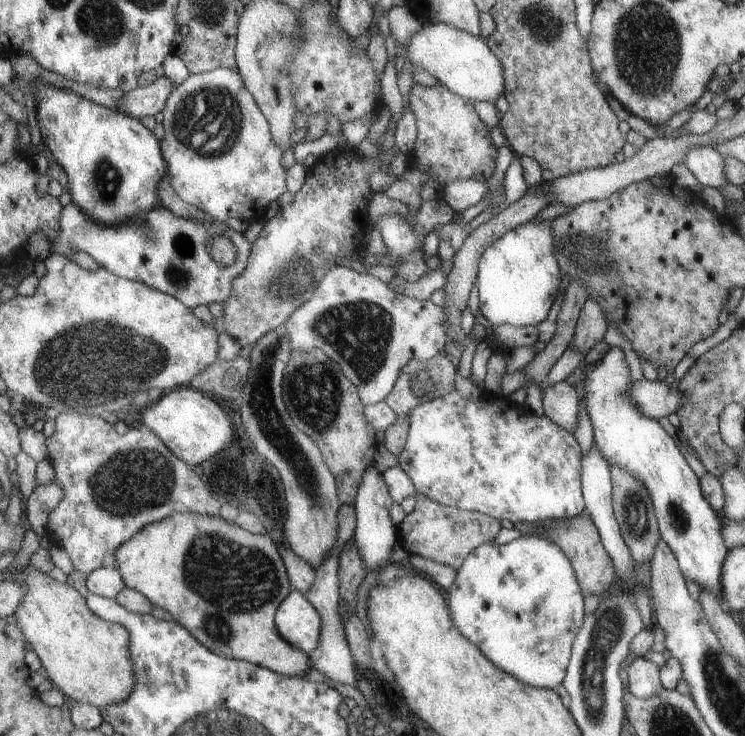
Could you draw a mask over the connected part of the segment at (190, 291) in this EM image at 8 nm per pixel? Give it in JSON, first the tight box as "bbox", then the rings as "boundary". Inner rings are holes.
{"bbox":[51,202,252,309],"boundary":[[[72,202],[65,206],[61,223],[61,236],[51,252],[66,256],[72,249],[87,252],[112,274],[154,287],[191,309],[200,304],[224,303],[232,292],[233,278],[246,270],[252,254],[252,244],[244,233],[228,227],[225,222],[210,215],[204,215],[202,220],[184,218],[160,205],[144,211],[143,216],[138,213],[131,219],[108,226]],[[143,222],[153,232],[152,237],[141,232]],[[216,235],[228,237],[237,246],[237,258],[232,266],[221,267],[208,254],[207,242]]]}

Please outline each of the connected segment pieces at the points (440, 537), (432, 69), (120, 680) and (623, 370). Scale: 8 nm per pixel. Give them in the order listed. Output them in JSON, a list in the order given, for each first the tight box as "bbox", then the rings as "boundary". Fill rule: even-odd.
[{"bbox":[398,492,500,571],"boundary":[[[418,492],[414,497],[414,510],[404,517],[398,527],[400,542],[410,555],[420,554],[424,558],[451,566],[457,571],[477,546],[492,543],[496,534],[500,532],[500,522],[490,515],[449,507]]]},{"bbox":[401,21,505,102],"boundary":[[[430,21],[429,25],[422,24],[410,39],[407,46],[407,52],[402,59],[401,64],[404,67],[408,63],[411,65],[413,75],[417,68],[423,68],[434,76],[440,83],[449,87],[451,91],[474,101],[496,102],[497,98],[505,94],[505,67],[504,62],[498,58],[497,53],[489,46],[489,43],[478,35],[470,34],[469,32],[460,30],[458,27]]]},{"bbox":[4,564,134,709],"boundary":[[[29,564],[15,571],[8,571],[6,568],[4,577],[12,578],[16,583],[27,587],[28,594],[15,615],[18,617],[20,628],[26,633],[33,650],[39,655],[55,686],[62,689],[72,702],[80,701],[101,709],[129,697],[133,692],[134,671],[129,655],[130,635],[125,626],[98,616],[90,608],[85,594],[82,594],[72,583],[59,582],[36,565]]]},{"bbox":[584,346,729,605],"boundary":[[[610,346],[608,352],[595,362],[594,368],[584,374],[584,406],[593,424],[593,442],[598,447],[600,454],[606,459],[610,468],[618,466],[629,475],[640,479],[649,492],[655,513],[657,514],[661,539],[669,543],[674,554],[677,554],[681,569],[685,571],[686,578],[696,581],[699,586],[715,592],[719,596],[721,605],[721,566],[729,554],[722,534],[724,528],[724,517],[710,506],[704,492],[700,492],[700,483],[684,456],[680,454],[676,442],[666,434],[666,430],[660,426],[658,420],[645,415],[631,399],[629,389],[633,386],[630,369],[624,356],[624,351],[619,346]]]}]

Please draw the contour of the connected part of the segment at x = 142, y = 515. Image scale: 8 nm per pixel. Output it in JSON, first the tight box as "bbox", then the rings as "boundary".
{"bbox":[46,411,220,575],"boundary":[[[68,411],[57,416],[56,430],[47,440],[50,461],[56,470],[55,479],[66,489],[66,496],[51,514],[46,543],[63,547],[70,554],[76,568],[89,575],[102,567],[116,567],[113,554],[144,525],[172,513],[220,514],[220,502],[210,494],[200,476],[187,462],[178,460],[177,455],[154,432],[130,429],[121,435],[114,429],[114,420]]]}

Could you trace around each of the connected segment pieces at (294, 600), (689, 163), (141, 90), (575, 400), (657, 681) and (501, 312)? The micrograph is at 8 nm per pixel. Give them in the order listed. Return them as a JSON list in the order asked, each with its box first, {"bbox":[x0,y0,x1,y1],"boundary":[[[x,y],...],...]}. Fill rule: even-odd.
[{"bbox":[276,589,321,655],"boundary":[[[294,589],[292,594],[288,594],[288,596],[282,600],[280,606],[277,608],[276,625],[282,637],[292,646],[303,650],[307,655],[320,646],[321,613],[301,591]]]},{"bbox":[685,147,729,187],"boundary":[[[714,147],[689,149],[685,165],[703,186],[719,187],[729,182],[725,175],[725,158]]]},{"bbox":[114,75,174,119],"boundary":[[[166,75],[160,76],[148,86],[138,86],[126,92],[114,110],[122,111],[137,119],[154,116],[165,107],[166,99],[174,88],[172,80]]]},{"bbox":[542,380,581,433],"boundary":[[[565,380],[546,388],[542,393],[545,415],[558,426],[573,433],[574,428],[578,426],[581,401],[575,385]]]},{"bbox":[626,656,664,699],"boundary":[[[645,656],[636,657],[626,673],[627,685],[635,697],[645,699],[664,689],[661,683],[661,667],[647,660]]]},{"bbox":[477,221,562,327],"boundary":[[[528,221],[523,225],[517,226],[514,230],[508,231],[502,238],[499,238],[492,246],[487,248],[487,251],[480,257],[479,271],[477,274],[477,285],[479,290],[479,309],[482,314],[492,325],[514,325],[517,327],[536,326],[538,323],[546,319],[546,314],[552,306],[552,296],[560,284],[560,269],[562,269],[557,263],[557,257],[554,252],[553,243],[553,231],[551,230],[551,221],[536,222]]]}]

